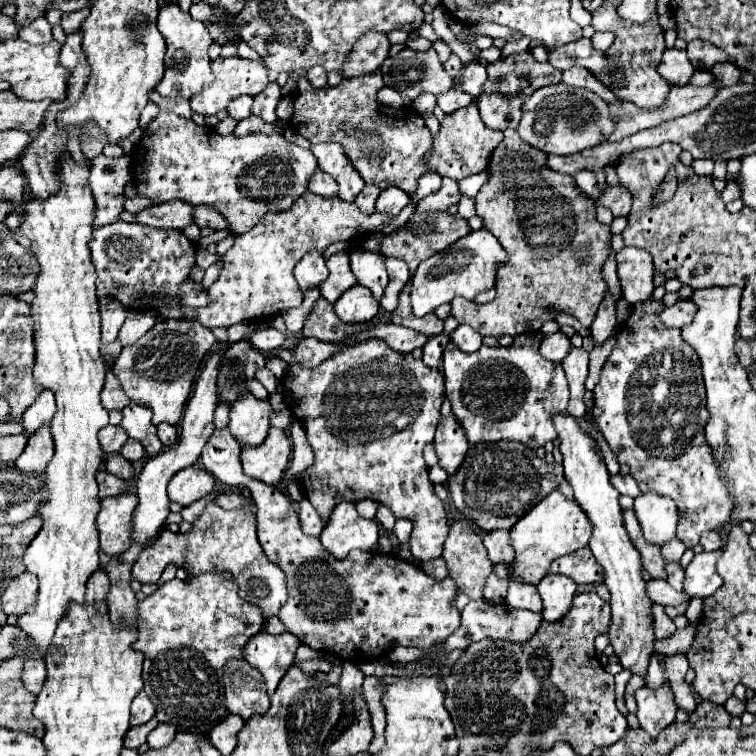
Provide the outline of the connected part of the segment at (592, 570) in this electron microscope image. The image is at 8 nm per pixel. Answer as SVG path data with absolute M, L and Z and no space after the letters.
M589 546L557 558L547 574L563 574L575 580L577 584L597 584L603 582L603 570L599 570L599 564L595 562Z

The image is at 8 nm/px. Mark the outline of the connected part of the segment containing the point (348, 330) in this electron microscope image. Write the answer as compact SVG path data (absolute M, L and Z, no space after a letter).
M319 298L315 310L309 314L303 336L313 336L323 342L345 342L353 334L363 331L363 324L343 324L334 312L333 304Z

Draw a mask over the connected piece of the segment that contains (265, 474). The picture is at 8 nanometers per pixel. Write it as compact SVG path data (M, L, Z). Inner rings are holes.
M269 428L263 444L259 444L257 448L241 450L243 472L255 480L277 486L283 480L285 470L289 468L291 452L293 446L287 432L279 428Z

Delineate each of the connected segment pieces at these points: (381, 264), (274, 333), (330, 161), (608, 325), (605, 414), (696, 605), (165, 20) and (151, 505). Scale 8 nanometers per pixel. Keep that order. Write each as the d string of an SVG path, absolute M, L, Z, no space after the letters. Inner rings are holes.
M365 250L351 252L351 272L357 278L357 284L367 286L373 292L377 302L383 298L383 290L387 286L387 270L383 254Z
M267 328L267 330L263 330L263 332L253 334L249 342L251 342L251 346L257 348L259 352L265 352L265 354L267 354L267 352L273 352L273 350L281 348L283 340L285 340L285 336L283 336L279 330Z
M315 144L311 146L311 152L315 154L319 168L339 182L339 198L353 202L355 196L363 190L365 182L361 174L353 168L343 148L339 144Z
M607 292L605 300L601 302L595 320L589 328L591 332L591 340L595 346L601 346L617 328L617 320L615 320L615 298L611 298L611 294Z
M653 300L635 304L631 318L617 330L617 344L601 370L599 384L593 390L593 418L597 420L619 464L627 464L631 468L631 476L637 480L641 492L655 492L675 500L679 510L677 538L687 548L693 548L703 532L731 524L735 500L729 496L725 478L719 474L715 454L705 442L703 426L707 422L707 408L699 358L695 358L687 342L683 342L679 328L667 328L655 318L655 310L659 310L659 306L661 302ZM651 444L661 448L661 452L647 452Z
M691 598L691 610L687 610L685 616L689 618L691 624L697 624L699 618L703 616L703 600L701 598Z
M167 4L159 10L157 28L167 42L167 56L165 56L165 76L159 82L159 86L155 86L155 90L161 96L181 96L181 98L191 98L199 94L205 86L209 86L215 80L209 66L211 58L207 54L209 44L213 42L207 26L199 20L193 20L177 4Z
M213 328L213 334L217 336L221 350L215 352L213 356L209 356L207 360L207 368L203 370L203 374L197 378L195 384L195 392L187 404L183 422L181 422L181 434L177 438L177 442L169 448L165 448L161 454L153 456L147 460L147 464L143 466L139 478L137 478L137 496L139 496L139 506L133 512L133 532L131 532L131 540L139 546L149 544L161 530L161 526L165 524L165 518L169 516L169 496L167 496L167 484L169 480L175 476L175 472L193 466L199 456L201 450L205 446L205 442L209 440L209 436L213 434L215 426L213 426L213 412L215 412L215 366L219 366L219 358L223 358L223 350L227 348L227 330L225 328Z

